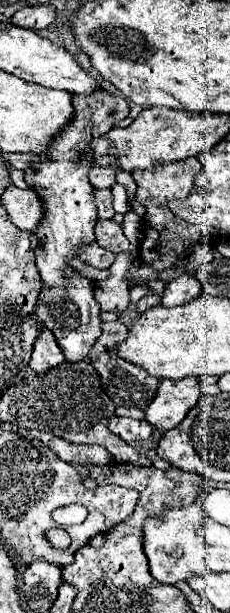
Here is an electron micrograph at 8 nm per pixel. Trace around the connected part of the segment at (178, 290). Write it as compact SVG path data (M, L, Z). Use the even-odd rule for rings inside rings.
M183 274L171 282L165 284L165 290L161 294L163 306L181 306L185 302L191 302L201 294L201 284L195 276Z

